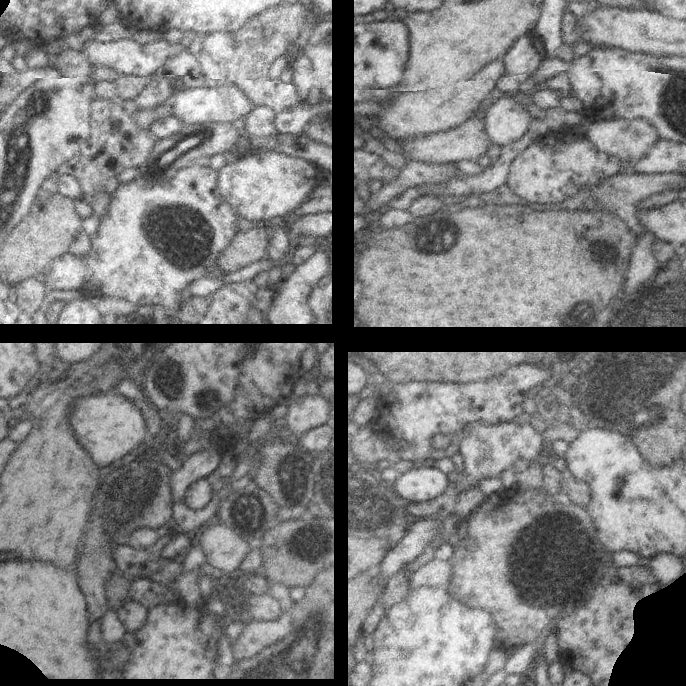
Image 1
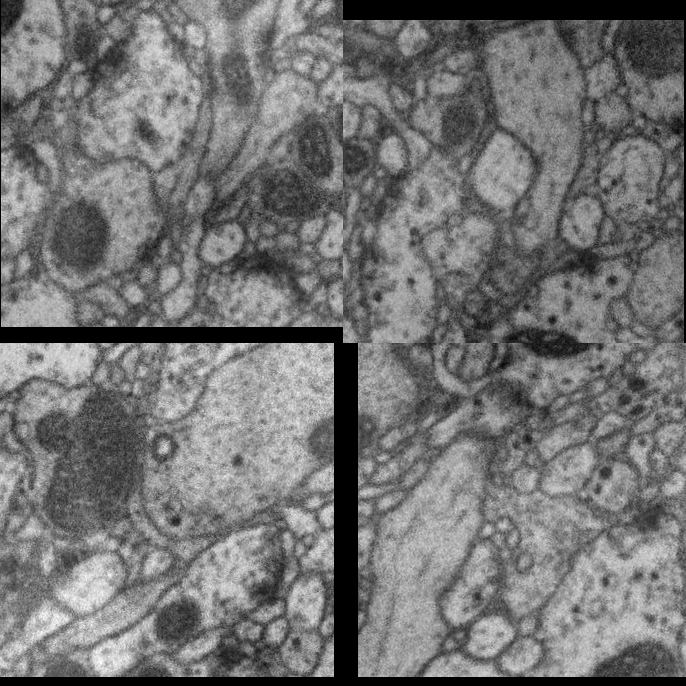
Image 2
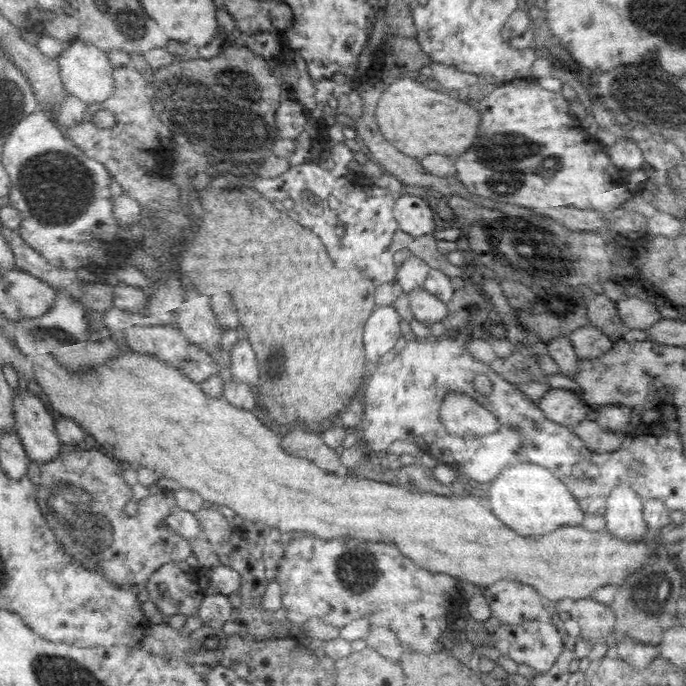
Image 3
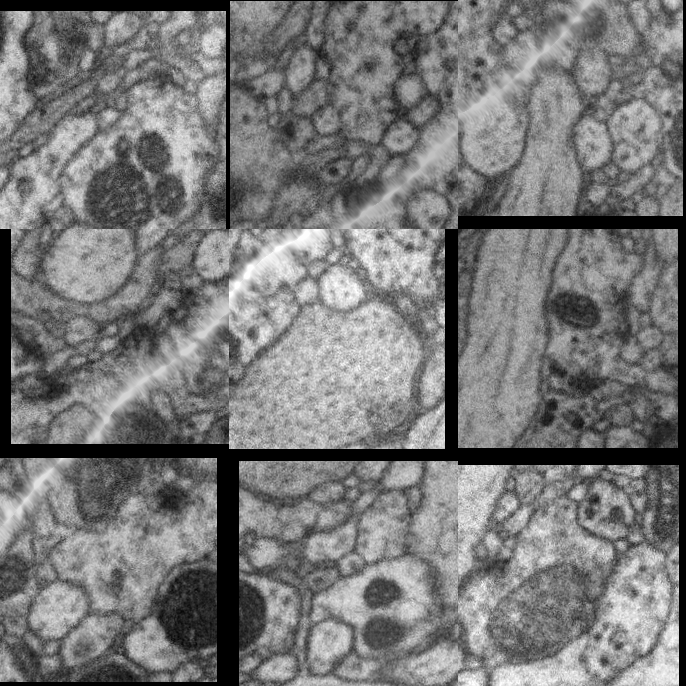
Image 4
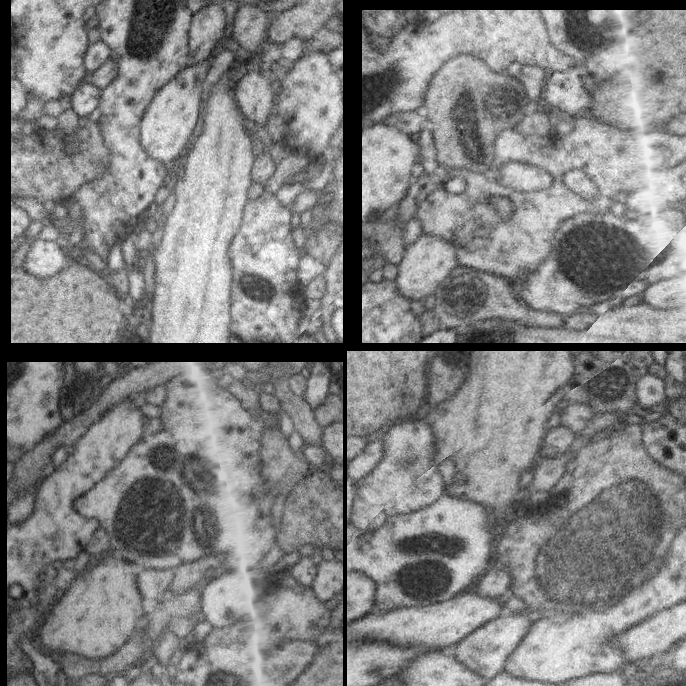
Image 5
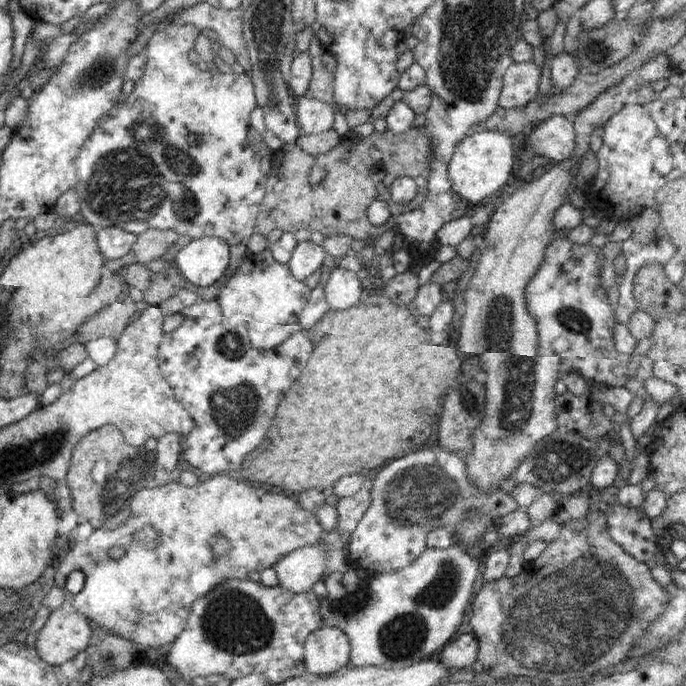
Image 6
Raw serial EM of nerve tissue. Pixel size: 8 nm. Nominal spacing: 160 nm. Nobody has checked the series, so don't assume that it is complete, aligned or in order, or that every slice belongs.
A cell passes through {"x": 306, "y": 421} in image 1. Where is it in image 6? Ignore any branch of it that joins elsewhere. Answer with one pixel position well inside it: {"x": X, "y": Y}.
{"x": 307, "y": 259}

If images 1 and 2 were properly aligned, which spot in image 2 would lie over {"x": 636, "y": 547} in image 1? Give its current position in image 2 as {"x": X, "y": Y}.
{"x": 9, "y": 288}

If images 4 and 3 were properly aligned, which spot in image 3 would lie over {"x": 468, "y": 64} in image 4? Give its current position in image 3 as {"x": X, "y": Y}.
{"x": 622, "y": 490}

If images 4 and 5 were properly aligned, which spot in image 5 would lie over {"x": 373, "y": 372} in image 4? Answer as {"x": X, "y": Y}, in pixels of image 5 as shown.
{"x": 383, "y": 357}

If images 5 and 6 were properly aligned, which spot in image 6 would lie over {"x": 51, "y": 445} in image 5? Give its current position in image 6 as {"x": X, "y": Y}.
{"x": 16, "y": 114}

